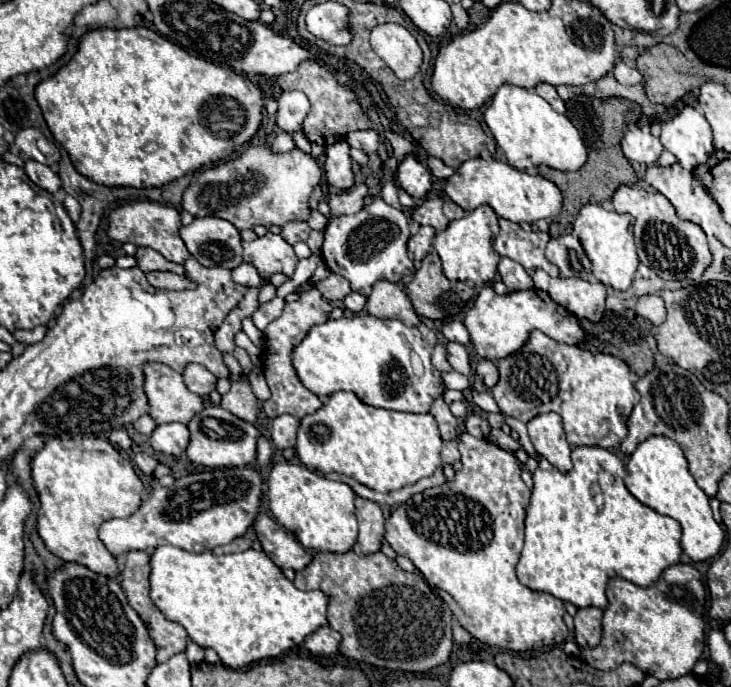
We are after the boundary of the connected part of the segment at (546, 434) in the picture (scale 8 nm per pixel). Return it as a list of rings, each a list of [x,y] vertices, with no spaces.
[[[556,412],[538,414],[526,426],[528,426],[530,440],[538,454],[542,454],[560,472],[572,470],[570,446],[564,436],[562,418]]]

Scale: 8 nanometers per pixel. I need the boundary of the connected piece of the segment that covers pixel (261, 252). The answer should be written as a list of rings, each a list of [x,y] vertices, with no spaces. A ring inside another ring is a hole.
[[[268,232],[262,238],[244,242],[244,262],[254,262],[260,274],[294,274],[298,258],[292,246],[278,234]]]

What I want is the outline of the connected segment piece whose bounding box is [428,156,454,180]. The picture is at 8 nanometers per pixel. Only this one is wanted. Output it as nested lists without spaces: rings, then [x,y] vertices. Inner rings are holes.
[[[428,156],[428,162],[430,162],[430,170],[432,170],[432,174],[436,176],[436,178],[450,178],[452,174],[454,174],[454,170],[450,168],[450,166],[446,166],[442,160],[438,160],[438,158],[434,158],[434,156]]]

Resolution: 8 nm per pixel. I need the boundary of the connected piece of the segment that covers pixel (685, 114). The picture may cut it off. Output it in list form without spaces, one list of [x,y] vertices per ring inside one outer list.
[[[686,106],[678,116],[662,126],[660,142],[686,170],[694,170],[714,150],[710,124],[704,114],[692,106]]]

